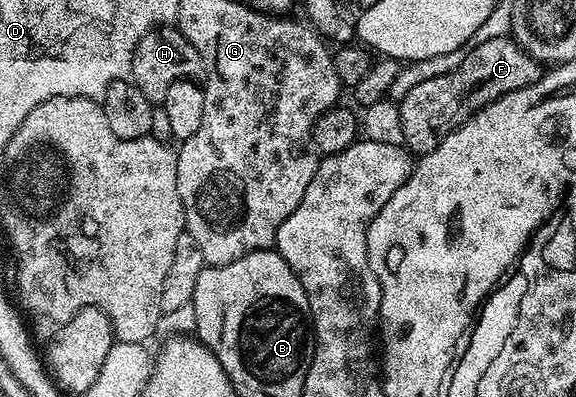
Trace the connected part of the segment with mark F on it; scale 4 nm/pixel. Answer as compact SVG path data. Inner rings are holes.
M511 36L494 38L485 40L485 44L471 46L467 50L465 61L458 68L453 68L453 72L445 72L445 76L433 76L433 80L424 80L422 84L415 85L410 92L405 92L403 98L398 99L401 127L404 132L402 145L412 155L422 156L433 152L433 148L437 148L441 140L445 140L445 136L449 136L458 126L464 126L479 110L485 109L507 94L535 86L541 81L545 73L544 63L537 61L527 49L522 45L518 46L513 39Z

